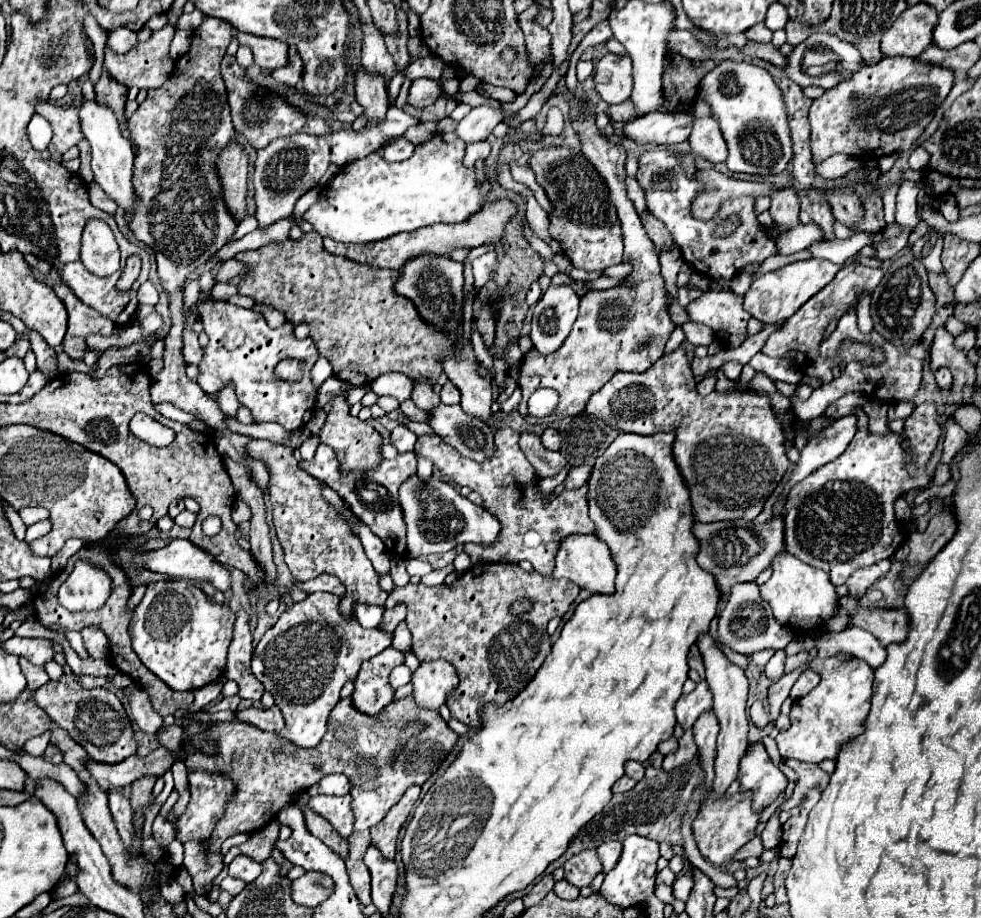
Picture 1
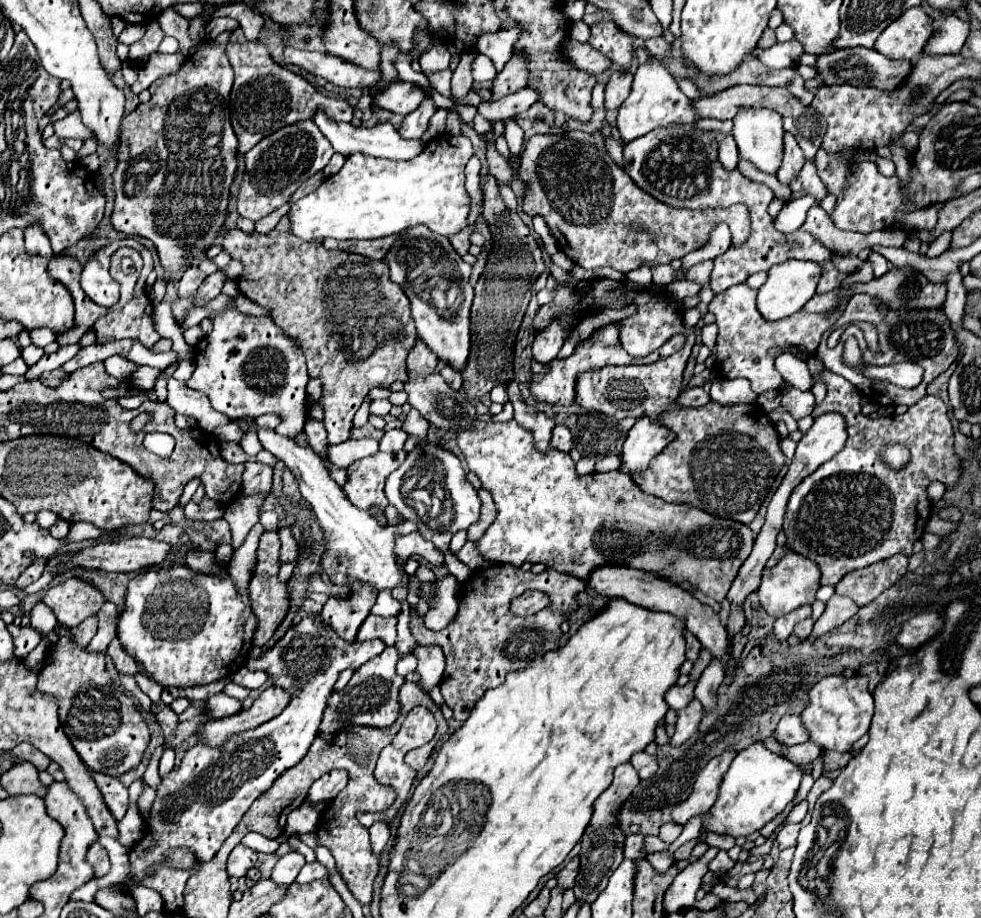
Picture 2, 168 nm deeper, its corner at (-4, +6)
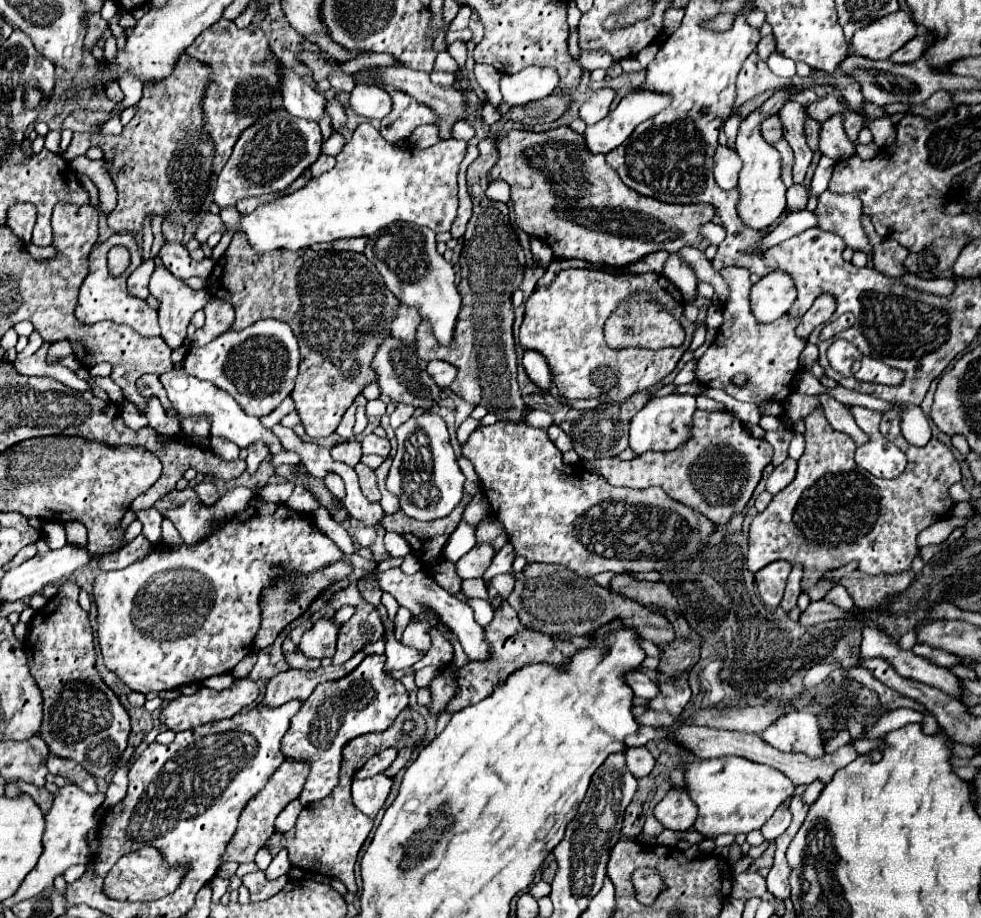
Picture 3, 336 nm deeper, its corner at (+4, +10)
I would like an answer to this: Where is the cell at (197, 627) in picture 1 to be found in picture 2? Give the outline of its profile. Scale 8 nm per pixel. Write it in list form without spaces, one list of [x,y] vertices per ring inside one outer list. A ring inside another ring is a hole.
[[[175,562],[173,566],[167,568],[153,566],[137,574],[127,584],[125,608],[119,616],[117,636],[121,648],[129,656],[135,656],[137,662],[141,662],[143,672],[149,680],[157,682],[163,688],[167,686],[187,688],[227,678],[235,674],[241,666],[245,666],[255,630],[257,630],[257,616],[251,610],[249,594],[239,592],[231,578],[223,580],[221,576],[203,574],[191,570],[185,564]]]

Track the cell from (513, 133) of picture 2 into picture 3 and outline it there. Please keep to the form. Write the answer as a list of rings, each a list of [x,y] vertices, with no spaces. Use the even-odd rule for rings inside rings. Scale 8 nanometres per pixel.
[[[479,62],[475,64],[473,74],[475,74],[479,86],[487,92],[489,104],[491,104],[493,108],[499,108],[499,106],[501,106],[501,92],[499,92],[501,74],[499,74],[493,66],[489,66],[489,64],[479,64]]]

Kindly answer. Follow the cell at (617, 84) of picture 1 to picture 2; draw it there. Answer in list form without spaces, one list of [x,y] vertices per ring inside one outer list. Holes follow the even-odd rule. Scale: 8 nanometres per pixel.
[[[623,70],[611,74],[605,88],[605,110],[615,110],[625,102],[625,98],[631,92],[631,80],[633,76]]]

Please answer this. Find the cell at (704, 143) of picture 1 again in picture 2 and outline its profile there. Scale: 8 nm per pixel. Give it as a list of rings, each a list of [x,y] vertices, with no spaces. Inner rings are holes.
[[[725,136],[723,142],[719,144],[719,162],[725,166],[725,170],[735,170],[737,158],[739,158],[739,152],[733,136]]]

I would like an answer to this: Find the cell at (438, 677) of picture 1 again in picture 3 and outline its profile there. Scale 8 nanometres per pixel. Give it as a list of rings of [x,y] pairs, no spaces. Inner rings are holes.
[[[411,618],[409,626],[403,632],[401,644],[417,648],[421,654],[427,654],[431,648],[431,638],[429,638],[429,624],[427,622],[415,622],[415,618]]]

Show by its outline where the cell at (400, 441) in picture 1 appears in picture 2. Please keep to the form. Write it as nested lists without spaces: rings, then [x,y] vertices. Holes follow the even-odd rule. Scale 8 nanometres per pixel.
[[[387,430],[383,438],[379,440],[379,450],[381,452],[399,452],[403,450],[403,444],[407,440],[407,434],[403,430]]]

